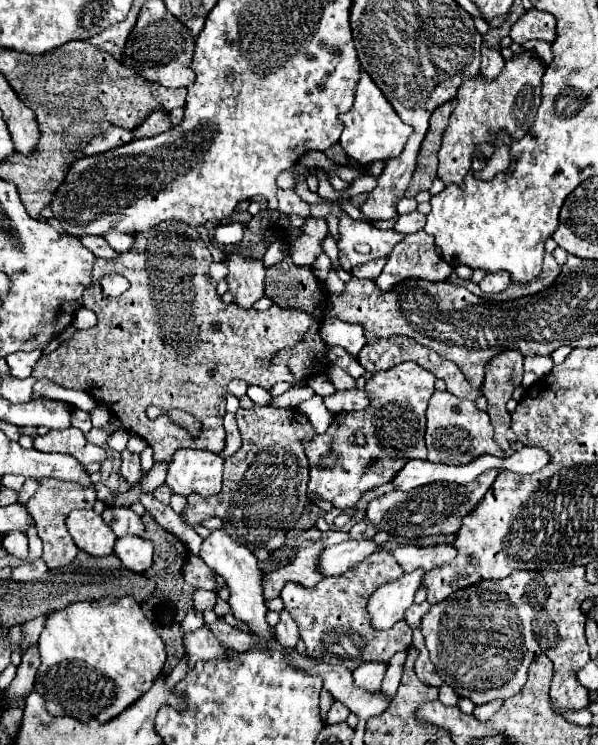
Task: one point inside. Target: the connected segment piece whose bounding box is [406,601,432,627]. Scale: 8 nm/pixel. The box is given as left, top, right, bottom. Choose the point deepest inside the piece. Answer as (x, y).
(414, 614)

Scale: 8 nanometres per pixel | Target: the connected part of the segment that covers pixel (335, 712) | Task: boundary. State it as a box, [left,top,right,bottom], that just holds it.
[326,701,350,723]

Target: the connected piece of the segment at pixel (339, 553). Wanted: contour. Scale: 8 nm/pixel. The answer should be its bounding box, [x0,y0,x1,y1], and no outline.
[320,539,384,577]

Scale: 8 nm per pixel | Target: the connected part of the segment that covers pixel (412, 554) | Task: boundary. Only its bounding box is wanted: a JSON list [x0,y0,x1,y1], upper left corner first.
[390,543,458,571]

